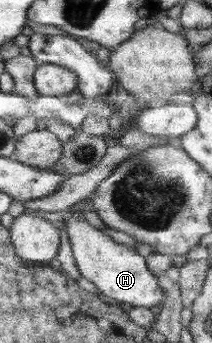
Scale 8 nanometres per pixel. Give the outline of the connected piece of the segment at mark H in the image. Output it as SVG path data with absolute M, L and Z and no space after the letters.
M78 206L70 209L65 218L72 254L81 276L93 282L102 297L109 301L125 302L132 307L156 306L163 298L163 288L157 276L148 270L145 257L132 247L115 242L108 234L90 226L84 216L86 213L83 207Z

